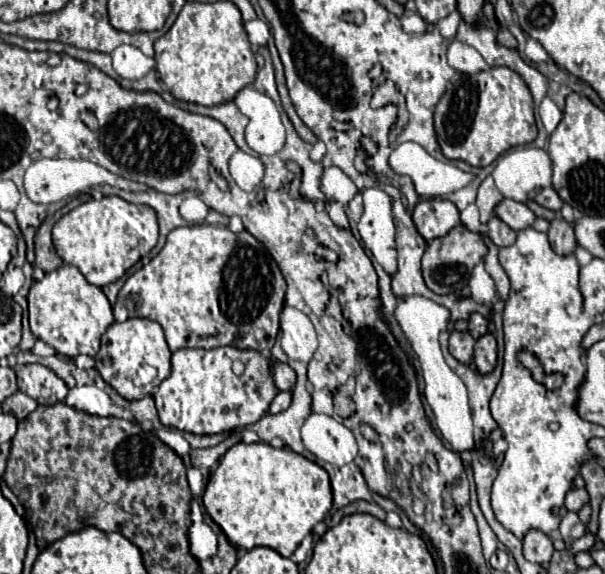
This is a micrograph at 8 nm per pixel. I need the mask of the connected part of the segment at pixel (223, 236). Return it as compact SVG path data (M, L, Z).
M200 224L200 226L182 226L182 228L176 228L172 230L172 234L168 234L166 238L166 244L164 248L140 270L136 270L128 280L126 284L122 286L120 294L118 294L116 303L112 306L113 315L115 321L123 322L126 318L134 318L134 316L140 316L140 318L150 318L150 320L156 320L164 332L166 332L166 340L168 340L168 346L170 350L180 350L180 348L216 348L216 346L238 346L238 348L252 348L252 350L258 350L258 352L270 352L274 342L276 342L276 336L280 332L280 310L284 306L284 292L286 292L286 280L278 268L278 264L274 262L274 258L270 256L270 252L252 236L248 234L246 230L240 232L240 234L234 234L232 230L228 230L226 226L212 226L212 224Z

